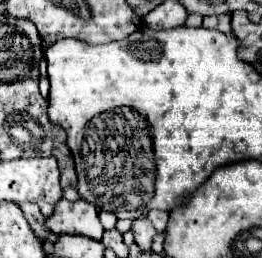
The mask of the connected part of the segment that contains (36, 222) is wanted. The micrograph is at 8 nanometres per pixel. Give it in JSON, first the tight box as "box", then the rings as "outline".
{"box":[21,202,55,240],"outline":[[[25,202],[25,204],[21,206],[21,210],[23,210],[25,216],[29,218],[31,228],[35,230],[35,234],[37,234],[41,240],[55,240],[55,236],[45,228],[45,216],[41,214],[41,210],[39,210],[35,204]]]}

